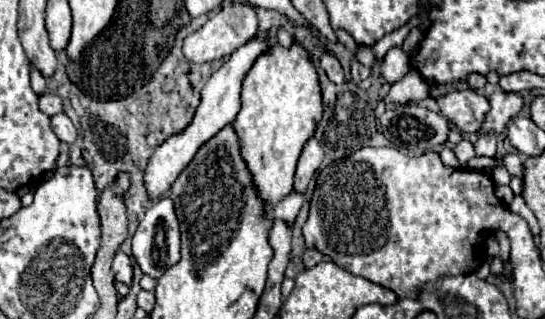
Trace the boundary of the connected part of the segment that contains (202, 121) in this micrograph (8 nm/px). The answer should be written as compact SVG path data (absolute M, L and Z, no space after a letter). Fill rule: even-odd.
M262 36L252 38L248 44L244 44L242 48L238 48L236 52L232 52L228 56L228 60L212 74L212 78L208 80L208 84L202 88L200 92L200 104L194 112L192 124L188 124L188 128L184 128L184 132L178 132L176 136L170 136L168 140L164 140L164 144L156 146L156 152L150 156L148 166L144 170L144 188L148 192L150 200L156 200L158 196L166 194L172 186L172 182L176 180L176 176L190 164L190 160L194 158L194 154L198 152L198 148L208 142L220 128L224 128L226 124L234 122L238 110L240 110L240 88L242 88L242 80L248 74L248 70L252 68L254 60L266 52L270 46L270 42Z

